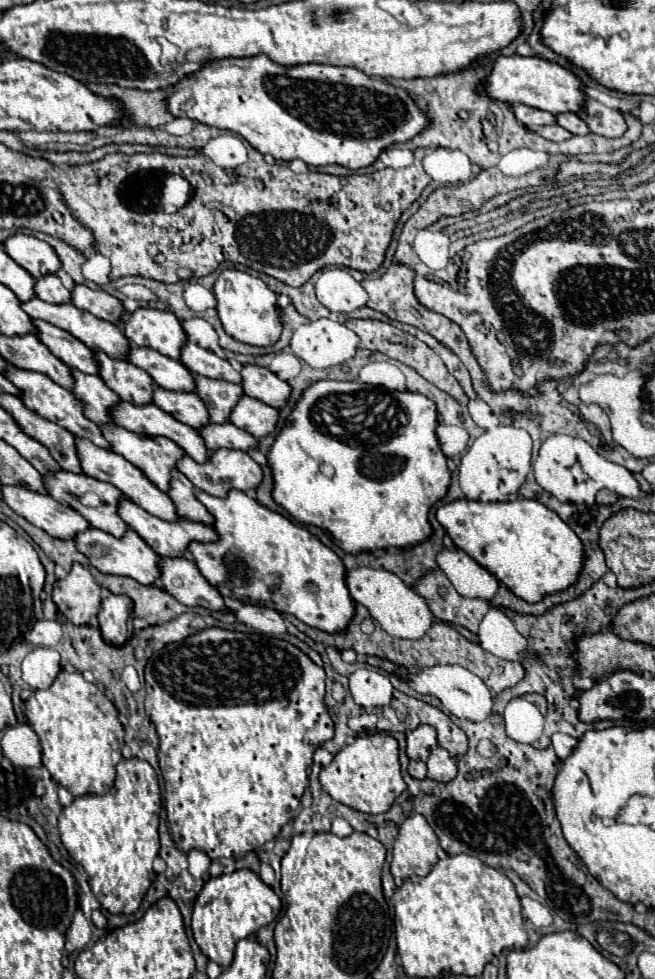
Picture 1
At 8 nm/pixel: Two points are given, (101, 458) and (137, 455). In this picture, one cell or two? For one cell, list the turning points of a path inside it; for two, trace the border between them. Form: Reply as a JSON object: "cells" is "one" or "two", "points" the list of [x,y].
{"cells":"two","points":[[110,449],[114,453],[122,455],[124,459],[127,459],[134,467],[137,467],[141,474],[144,474]]}

